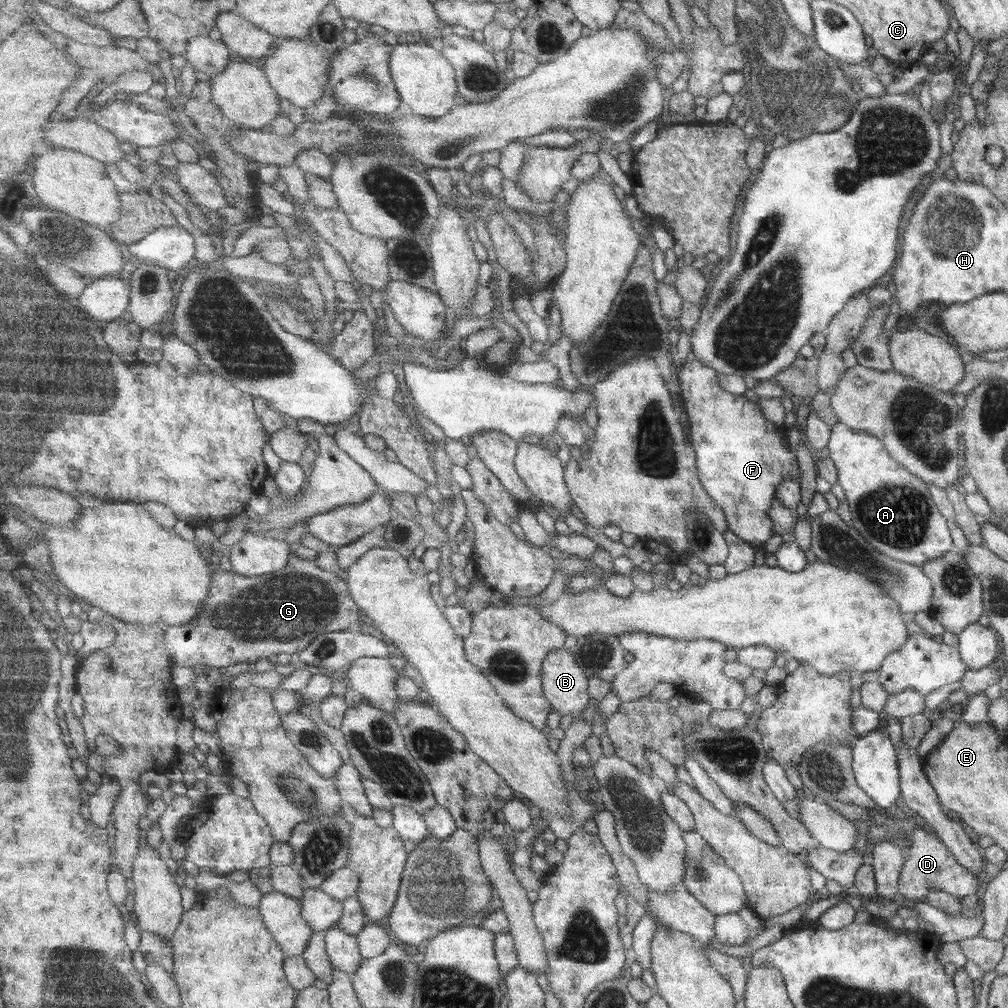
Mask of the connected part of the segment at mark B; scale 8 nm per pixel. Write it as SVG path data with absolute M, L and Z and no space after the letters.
M558 648L549 653L548 658L542 666L544 676L545 696L552 703L552 710L561 715L569 716L575 719L579 714L585 712L585 708L589 706L589 700L592 696L589 692L589 677L584 671L584 667L577 662L575 655L571 650Z

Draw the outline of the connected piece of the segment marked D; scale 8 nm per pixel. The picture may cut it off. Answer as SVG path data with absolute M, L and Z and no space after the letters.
M915 826L910 832L910 845L903 857L904 863L897 881L897 894L903 896L906 903L923 903L930 890L940 890L958 898L973 894L977 890L978 883L974 874L956 861L935 834L927 833L919 826Z

